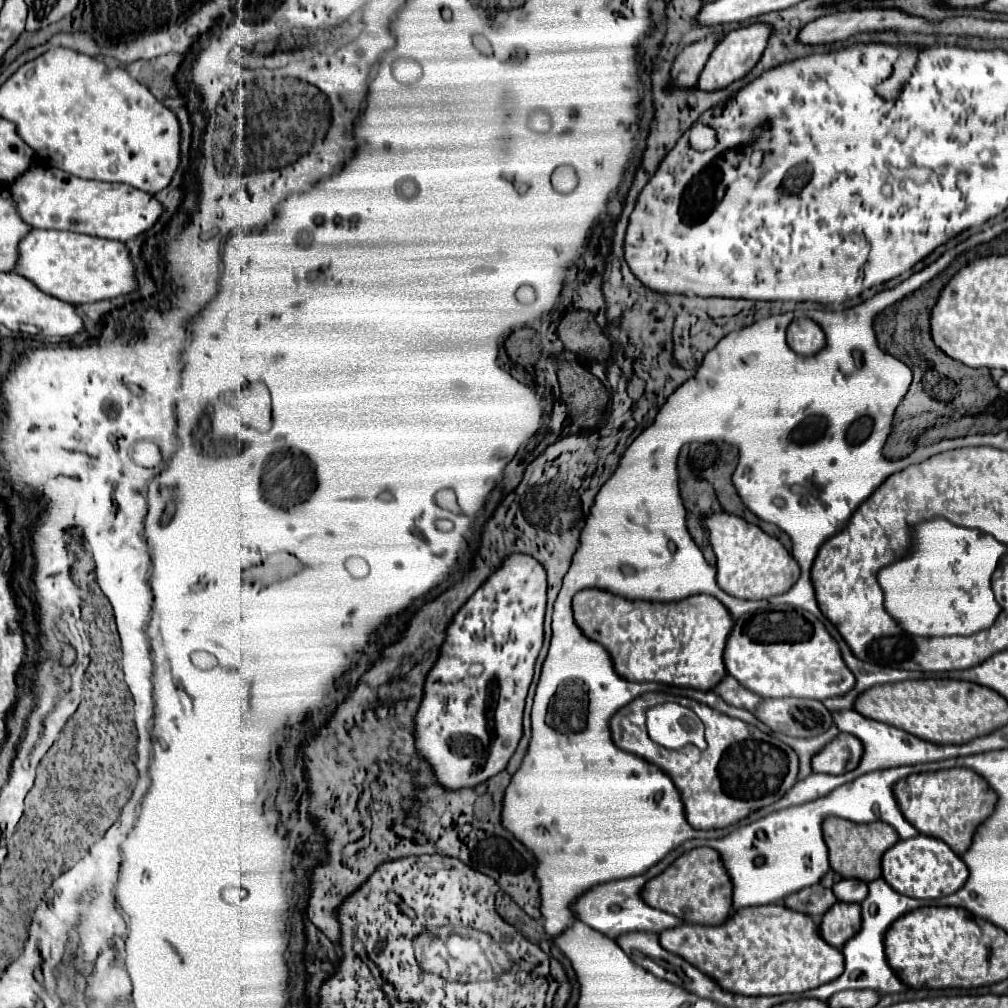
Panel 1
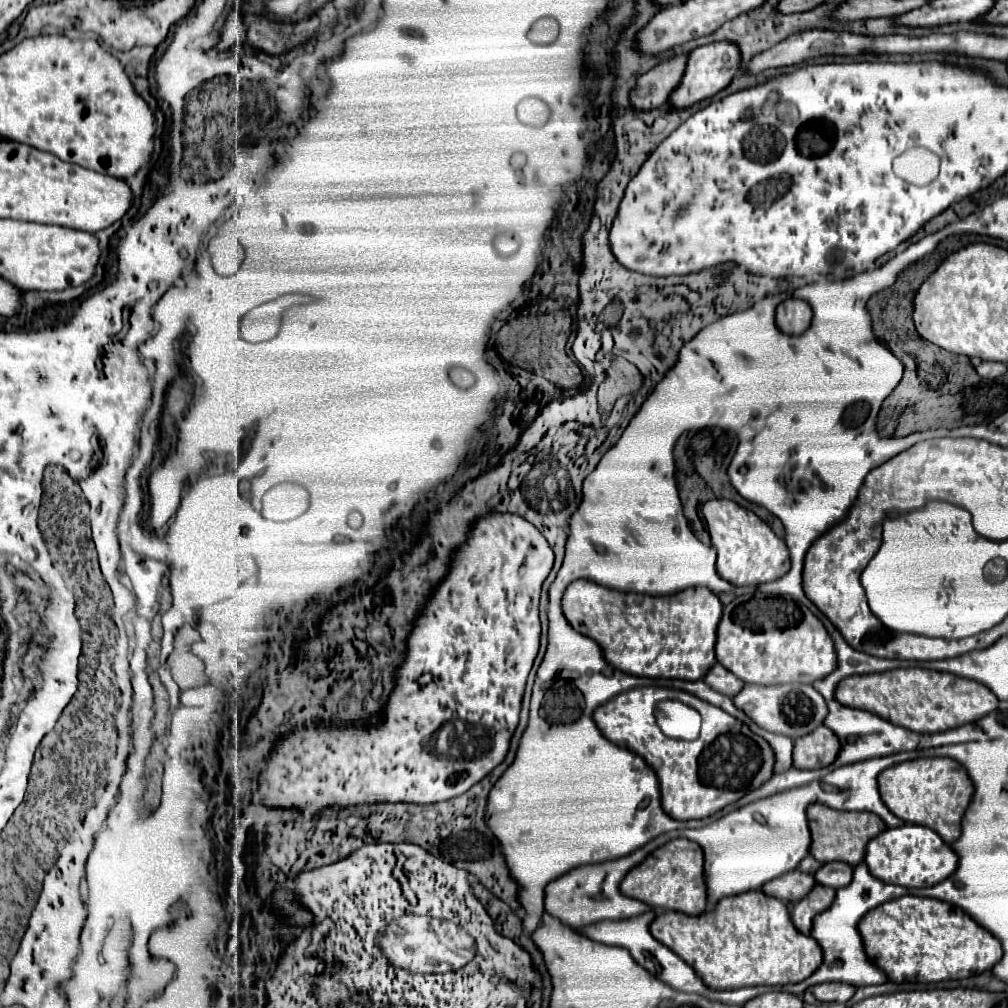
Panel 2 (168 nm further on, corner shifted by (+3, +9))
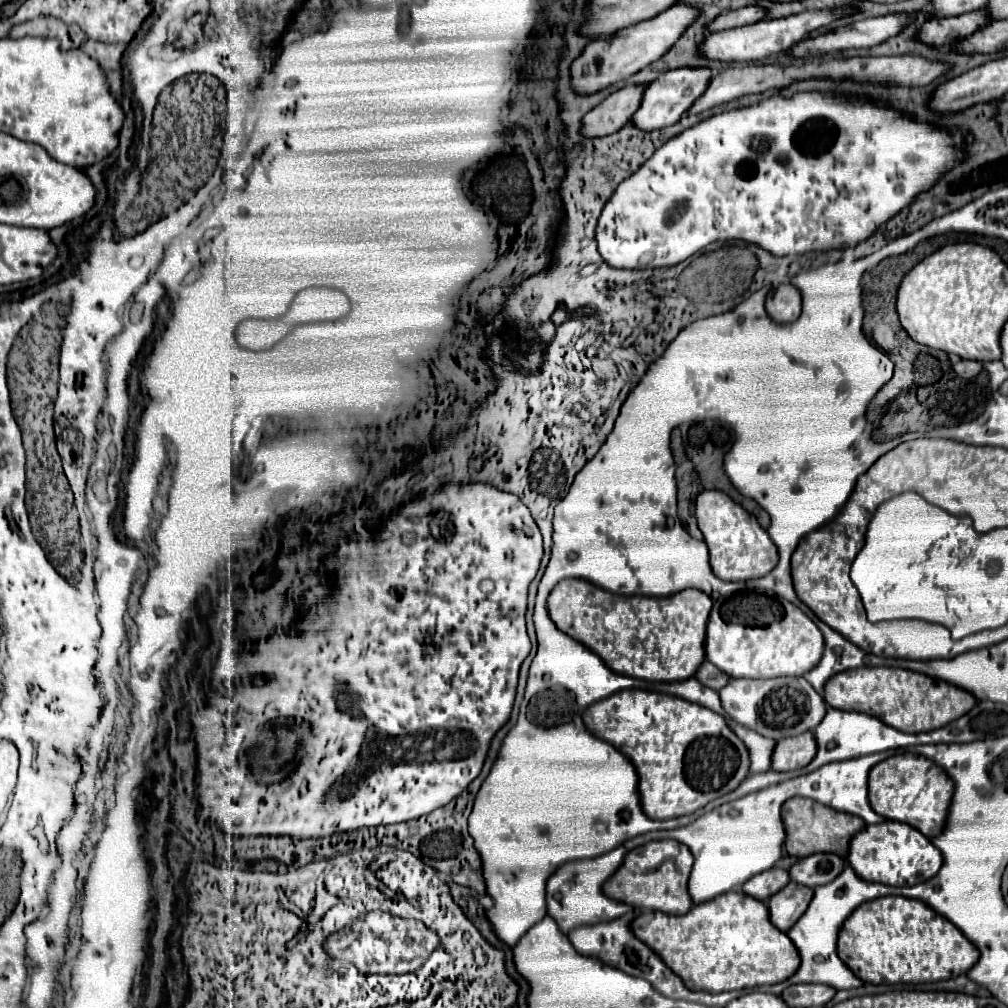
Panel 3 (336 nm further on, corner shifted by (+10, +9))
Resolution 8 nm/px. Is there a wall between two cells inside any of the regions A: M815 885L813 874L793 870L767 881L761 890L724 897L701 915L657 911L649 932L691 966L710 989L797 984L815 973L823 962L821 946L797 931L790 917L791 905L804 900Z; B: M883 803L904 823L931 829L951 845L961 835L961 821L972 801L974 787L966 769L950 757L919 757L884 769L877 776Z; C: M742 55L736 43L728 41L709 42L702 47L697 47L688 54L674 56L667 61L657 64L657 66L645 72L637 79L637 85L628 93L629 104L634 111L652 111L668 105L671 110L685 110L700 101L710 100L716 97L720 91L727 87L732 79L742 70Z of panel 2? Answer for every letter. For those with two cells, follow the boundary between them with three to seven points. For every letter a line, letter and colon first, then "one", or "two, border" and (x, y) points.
A: two, border (760, 890), (775, 897), (790, 906)
B: one
C: two, border (687, 54), (680, 80), (668, 95), (666, 103)

